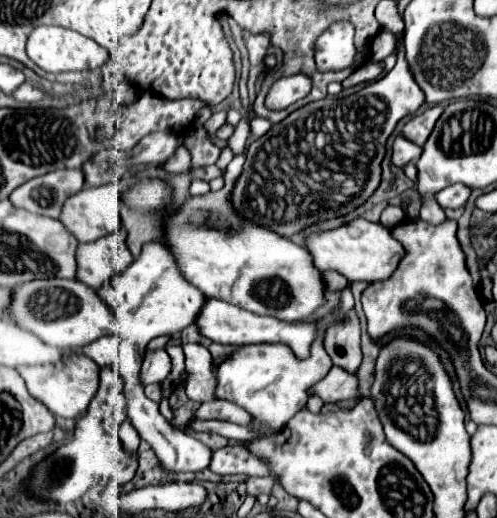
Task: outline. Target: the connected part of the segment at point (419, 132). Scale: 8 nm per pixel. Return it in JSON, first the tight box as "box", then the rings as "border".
{"box":[403,104,443,146],"border":[[[437,104],[437,106],[433,106],[433,108],[427,108],[423,114],[413,116],[413,118],[403,126],[403,136],[405,136],[407,140],[415,142],[417,146],[423,146],[423,144],[427,142],[431,130],[433,130],[433,126],[435,126],[435,122],[439,120],[441,112],[443,112],[443,106]]]}

